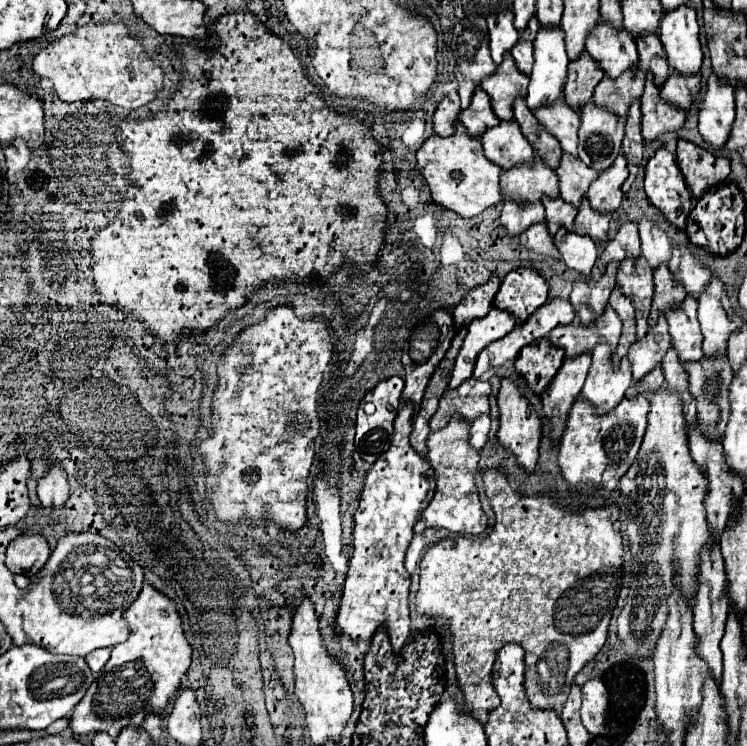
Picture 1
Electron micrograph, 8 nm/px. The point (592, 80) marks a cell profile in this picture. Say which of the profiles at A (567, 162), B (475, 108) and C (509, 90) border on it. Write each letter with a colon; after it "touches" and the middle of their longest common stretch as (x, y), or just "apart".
A: apart
B: apart
C: apart

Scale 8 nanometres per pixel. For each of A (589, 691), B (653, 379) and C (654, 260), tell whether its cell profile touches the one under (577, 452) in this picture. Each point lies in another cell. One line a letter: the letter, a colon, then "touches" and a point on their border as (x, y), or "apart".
A: apart
B: touches (635, 396)
C: apart

